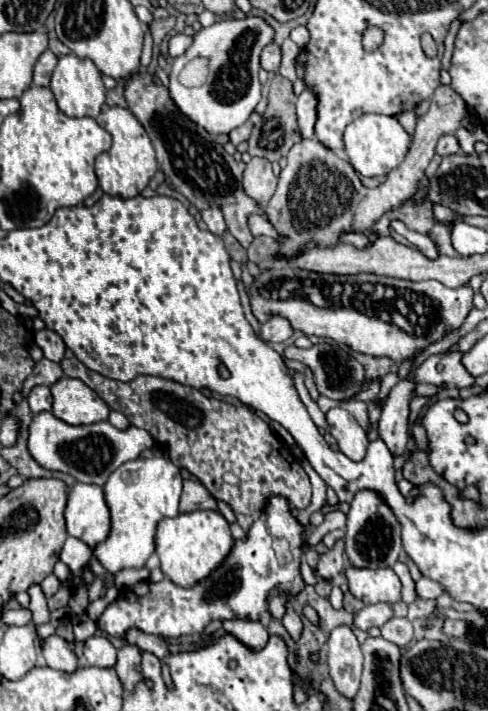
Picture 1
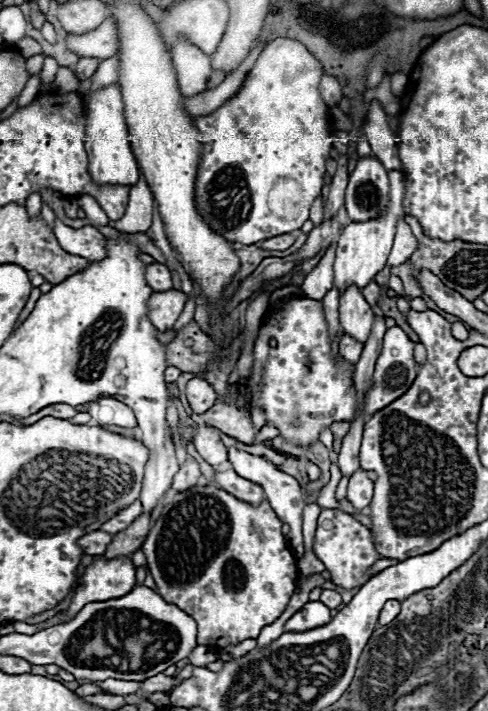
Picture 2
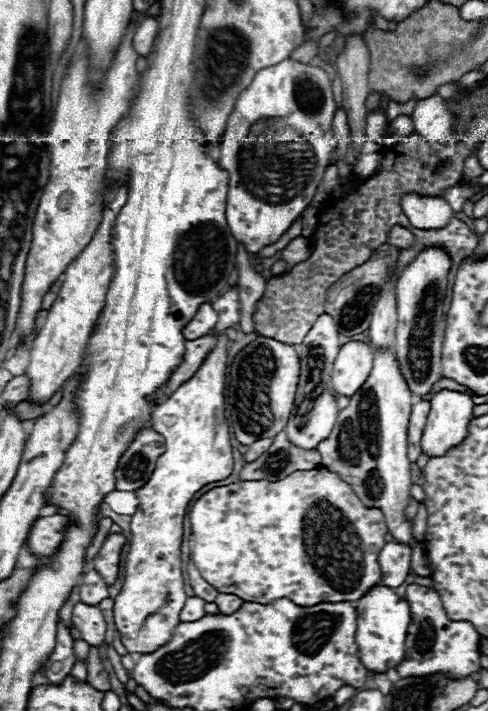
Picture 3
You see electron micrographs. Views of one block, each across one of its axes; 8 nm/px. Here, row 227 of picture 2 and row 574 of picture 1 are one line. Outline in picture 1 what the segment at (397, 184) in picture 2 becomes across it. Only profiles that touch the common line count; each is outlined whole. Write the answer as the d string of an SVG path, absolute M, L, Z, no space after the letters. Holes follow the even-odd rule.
M350 566L346 570L346 576L350 592L364 604L396 604L402 600L402 584L392 568L356 570Z

